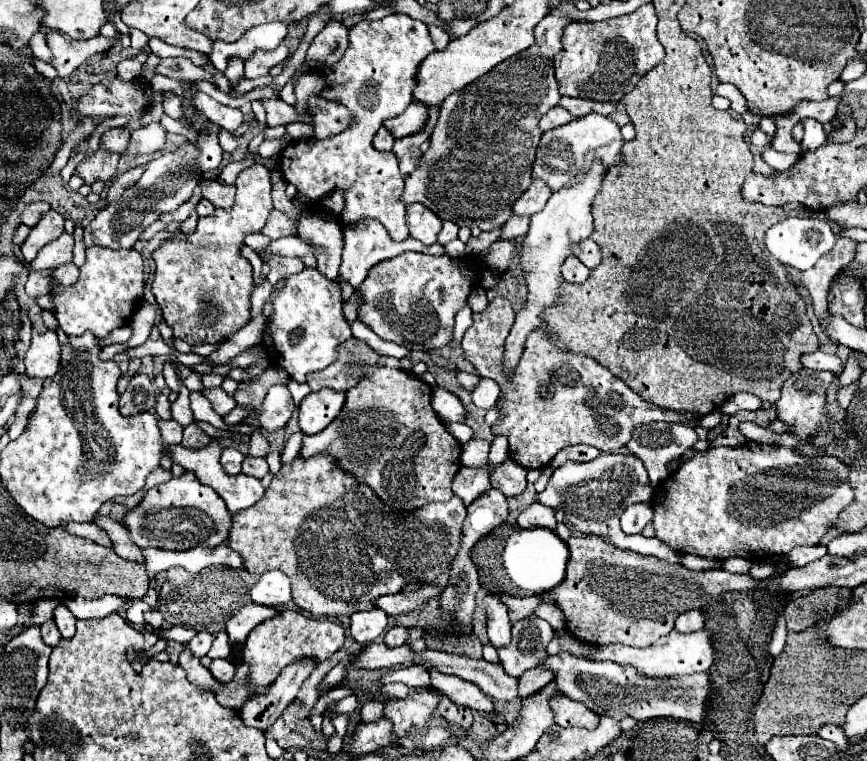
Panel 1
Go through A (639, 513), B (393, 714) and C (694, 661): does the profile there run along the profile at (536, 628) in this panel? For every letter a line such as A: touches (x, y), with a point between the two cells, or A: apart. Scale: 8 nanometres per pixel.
A: apart
B: apart
C: touches (547, 644)

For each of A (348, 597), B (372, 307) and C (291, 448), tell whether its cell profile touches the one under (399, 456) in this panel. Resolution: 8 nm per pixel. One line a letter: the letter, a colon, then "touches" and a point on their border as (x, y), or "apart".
A: touches (370, 486)
B: apart
C: touches (301, 443)

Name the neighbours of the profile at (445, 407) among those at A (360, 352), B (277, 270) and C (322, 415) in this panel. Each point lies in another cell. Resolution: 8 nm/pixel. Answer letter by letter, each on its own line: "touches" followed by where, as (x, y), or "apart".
A: apart
B: apart
C: apart

